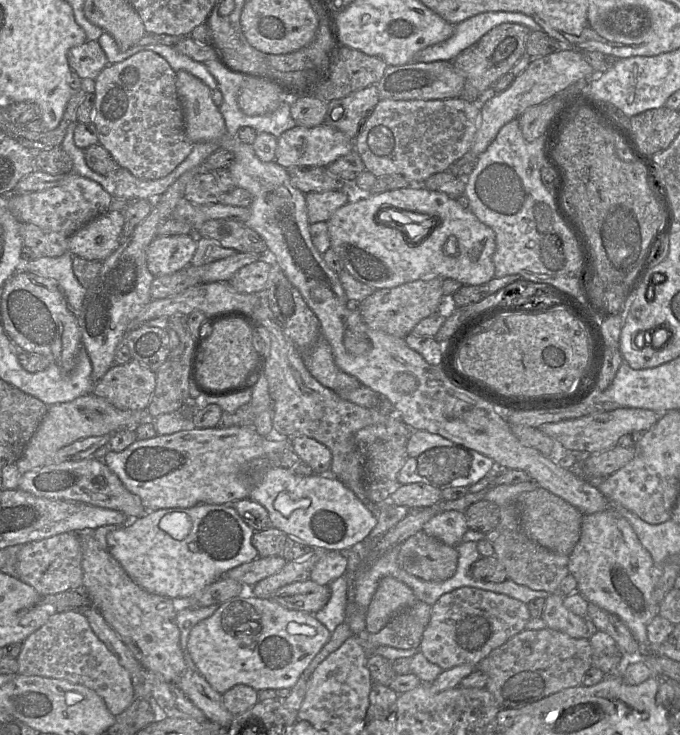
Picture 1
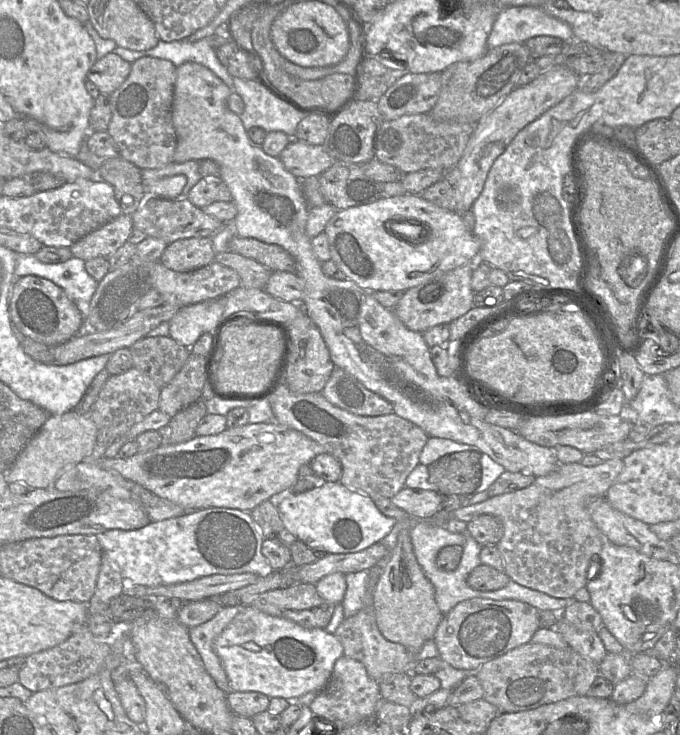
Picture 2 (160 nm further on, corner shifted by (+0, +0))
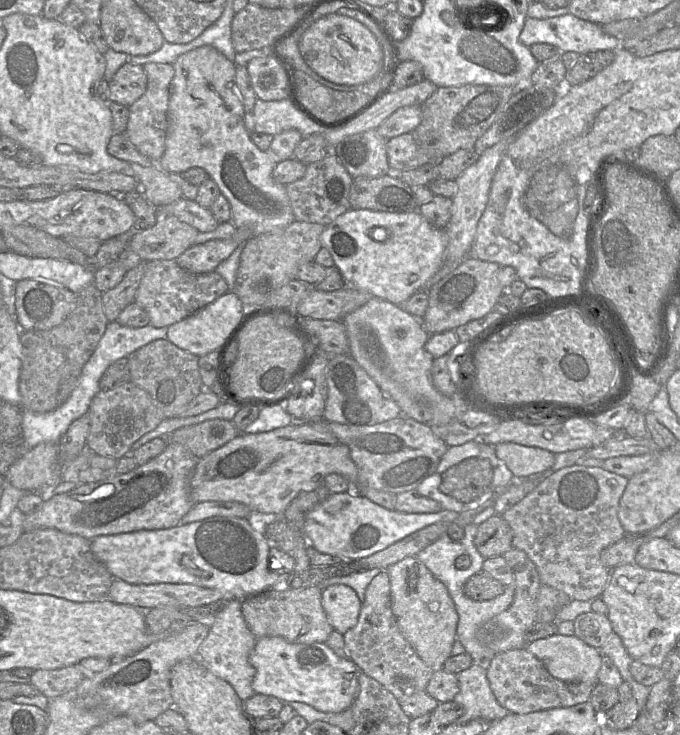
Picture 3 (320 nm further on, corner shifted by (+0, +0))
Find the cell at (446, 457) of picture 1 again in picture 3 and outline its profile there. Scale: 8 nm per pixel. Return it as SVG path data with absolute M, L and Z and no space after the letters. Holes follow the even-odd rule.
M470 456L451 466L441 474L439 491L456 500L469 503L481 498L485 493L492 493L493 467L487 458Z

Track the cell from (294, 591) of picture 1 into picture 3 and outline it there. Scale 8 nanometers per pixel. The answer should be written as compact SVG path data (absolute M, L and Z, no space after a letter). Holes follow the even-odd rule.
M319 587L270 590L250 596L241 603L244 620L256 639L280 637L293 644L326 643L333 631L323 609Z

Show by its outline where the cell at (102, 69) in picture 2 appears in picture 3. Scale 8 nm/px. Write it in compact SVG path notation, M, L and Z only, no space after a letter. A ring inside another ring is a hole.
M127 62L117 70L108 84L109 100L129 107L145 93L147 76L142 65Z

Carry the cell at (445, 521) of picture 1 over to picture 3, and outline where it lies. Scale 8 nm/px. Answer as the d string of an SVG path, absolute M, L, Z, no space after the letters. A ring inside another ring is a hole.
M355 491L333 493L306 514L302 530L310 546L340 560L356 562L379 552L406 536L439 522L454 522L459 513L402 513L387 510Z

